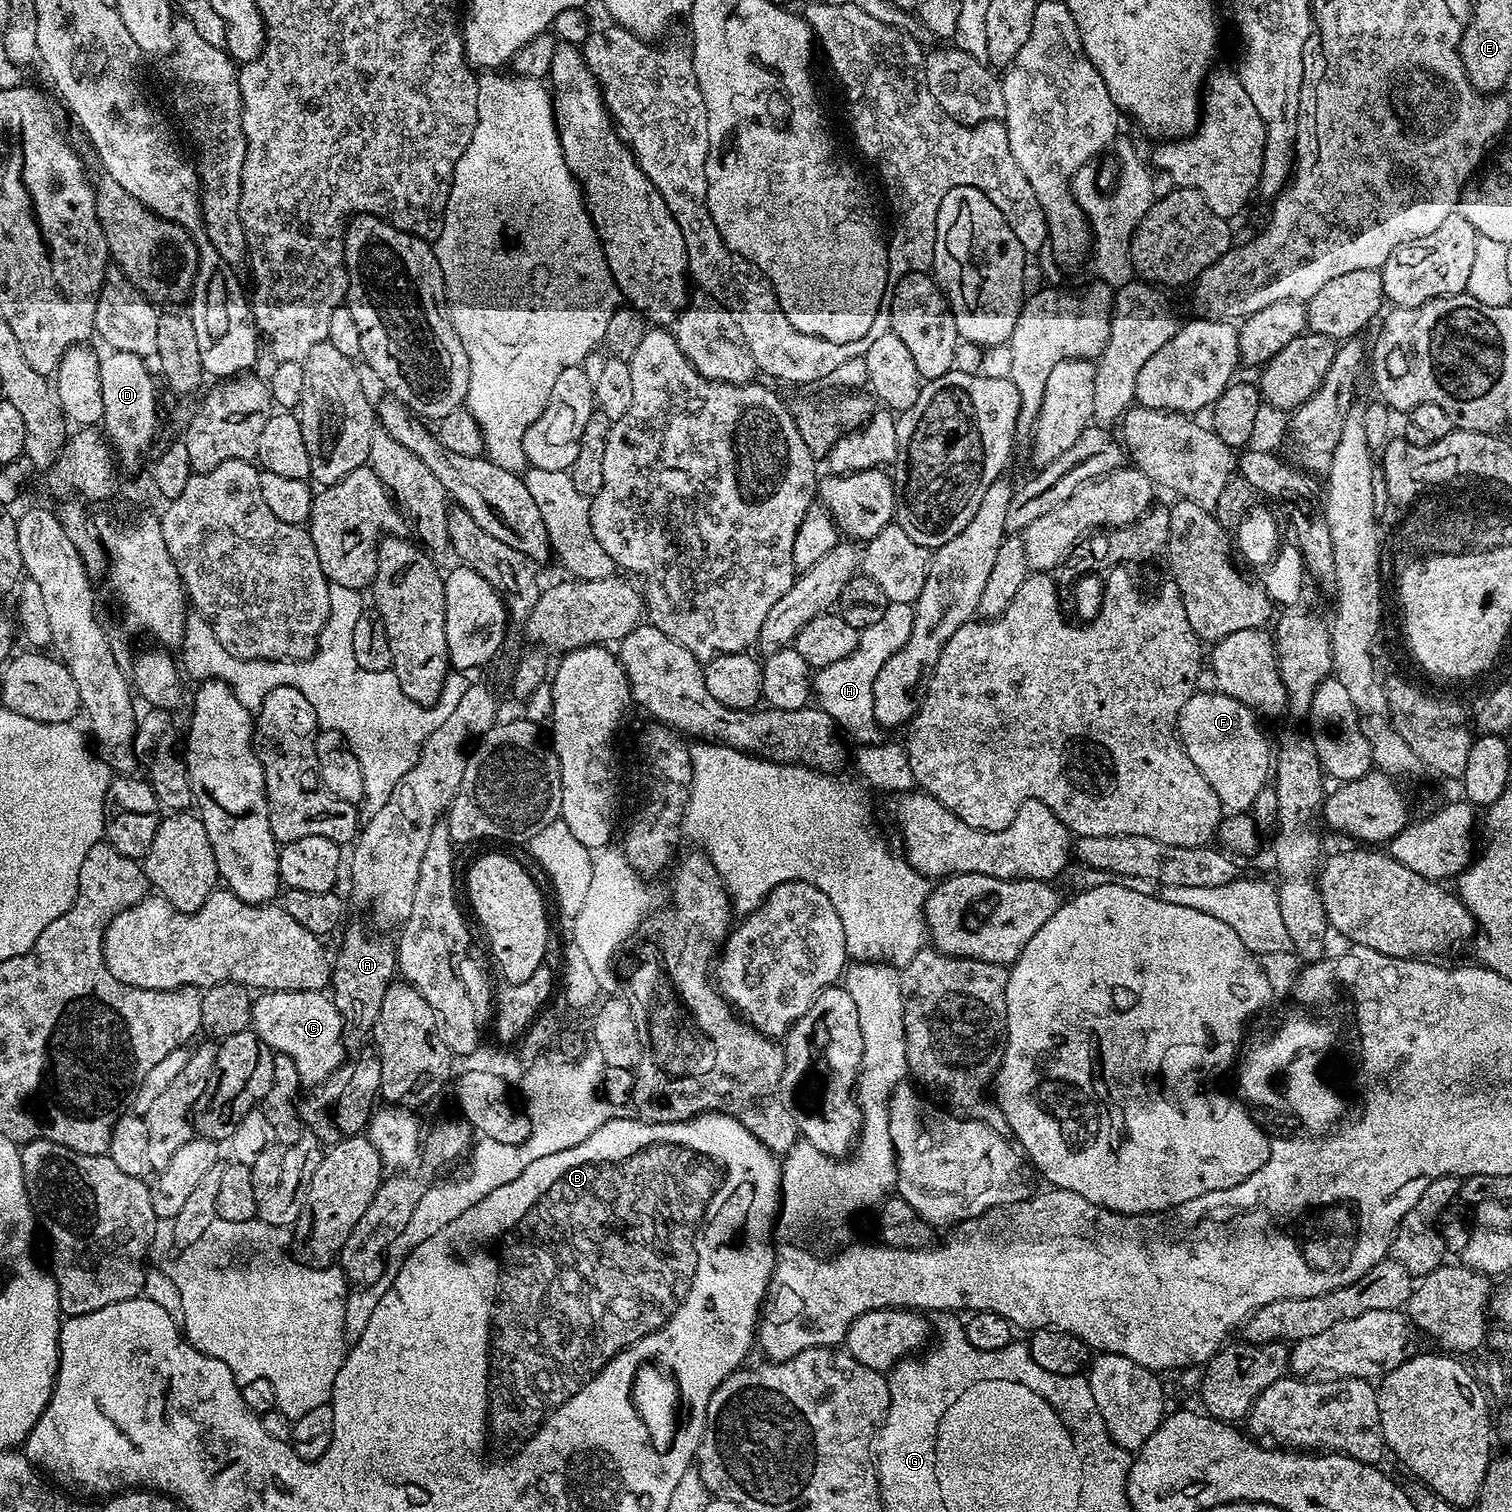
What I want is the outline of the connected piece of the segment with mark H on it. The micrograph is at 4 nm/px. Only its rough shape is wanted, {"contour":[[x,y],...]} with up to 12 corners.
{"contour":[[889,603],[850,655],[815,669],[815,703],[857,745],[885,743],[882,666],[906,646],[912,604]]}

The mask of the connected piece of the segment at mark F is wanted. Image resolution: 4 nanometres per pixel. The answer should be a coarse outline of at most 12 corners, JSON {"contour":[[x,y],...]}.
{"contour":[[1215,691],[1177,735],[1218,794],[1249,811],[1274,756],[1255,709]]}

